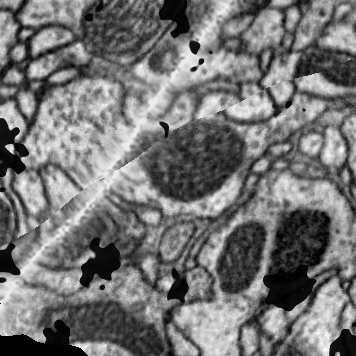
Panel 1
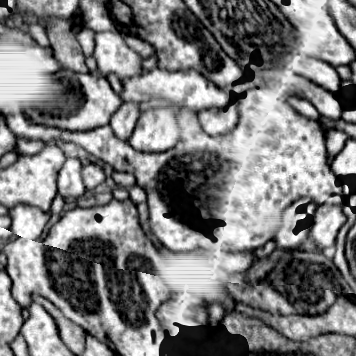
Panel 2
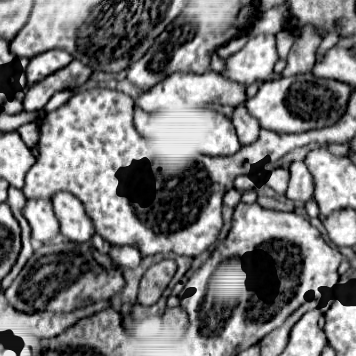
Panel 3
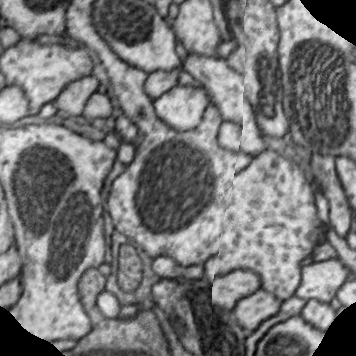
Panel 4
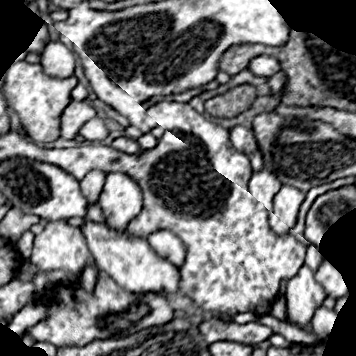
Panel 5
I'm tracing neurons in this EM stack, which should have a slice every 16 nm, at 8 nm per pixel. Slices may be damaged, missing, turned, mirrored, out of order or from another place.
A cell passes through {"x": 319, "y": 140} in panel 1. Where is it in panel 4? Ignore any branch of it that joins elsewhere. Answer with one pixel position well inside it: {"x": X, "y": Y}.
{"x": 97, "y": 106}

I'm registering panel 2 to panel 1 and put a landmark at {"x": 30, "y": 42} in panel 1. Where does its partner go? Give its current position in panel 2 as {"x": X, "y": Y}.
{"x": 338, "y": 80}

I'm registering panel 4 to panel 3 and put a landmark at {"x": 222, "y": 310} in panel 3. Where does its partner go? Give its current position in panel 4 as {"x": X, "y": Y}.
{"x": 62, "y": 242}

